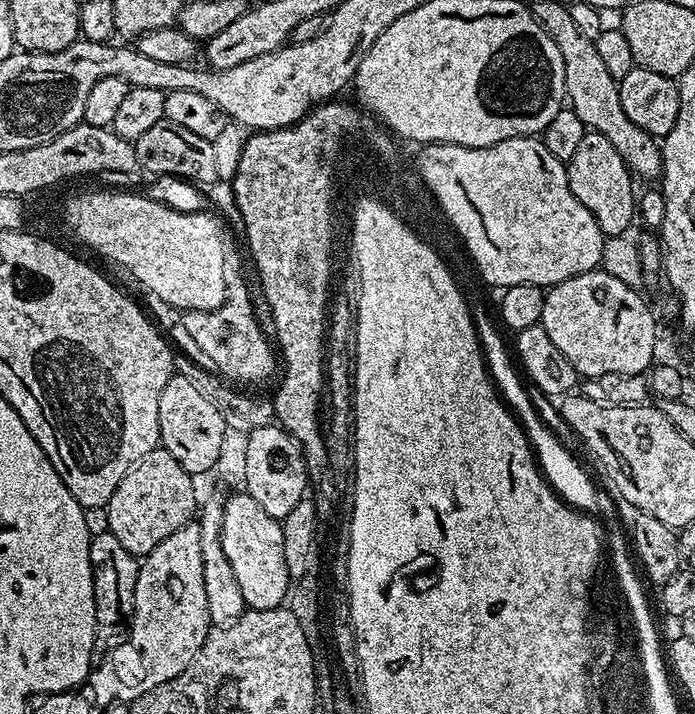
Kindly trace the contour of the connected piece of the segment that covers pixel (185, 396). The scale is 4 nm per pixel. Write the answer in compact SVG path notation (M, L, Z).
M176 374L168 381L162 392L162 402L158 404L158 422L160 444L178 458L182 470L197 474L211 473L215 469L225 430L223 415L215 408L214 402L201 395L192 378Z

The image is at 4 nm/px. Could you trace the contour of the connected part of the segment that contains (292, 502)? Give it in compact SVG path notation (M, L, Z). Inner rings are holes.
M275 423L262 426L247 433L245 474L243 487L248 495L266 510L275 520L283 521L298 502L305 499L309 491L308 461L304 458L304 449L286 429ZM245 484L245 485L244 485Z

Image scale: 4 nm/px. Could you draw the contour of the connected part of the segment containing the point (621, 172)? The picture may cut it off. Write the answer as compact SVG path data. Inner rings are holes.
M591 130L585 131L578 150L574 150L574 158L567 161L570 190L586 210L598 222L600 231L605 237L623 236L632 224L632 216L638 212L638 196L632 193L634 177L622 162L618 150L610 146L610 142L602 134Z

